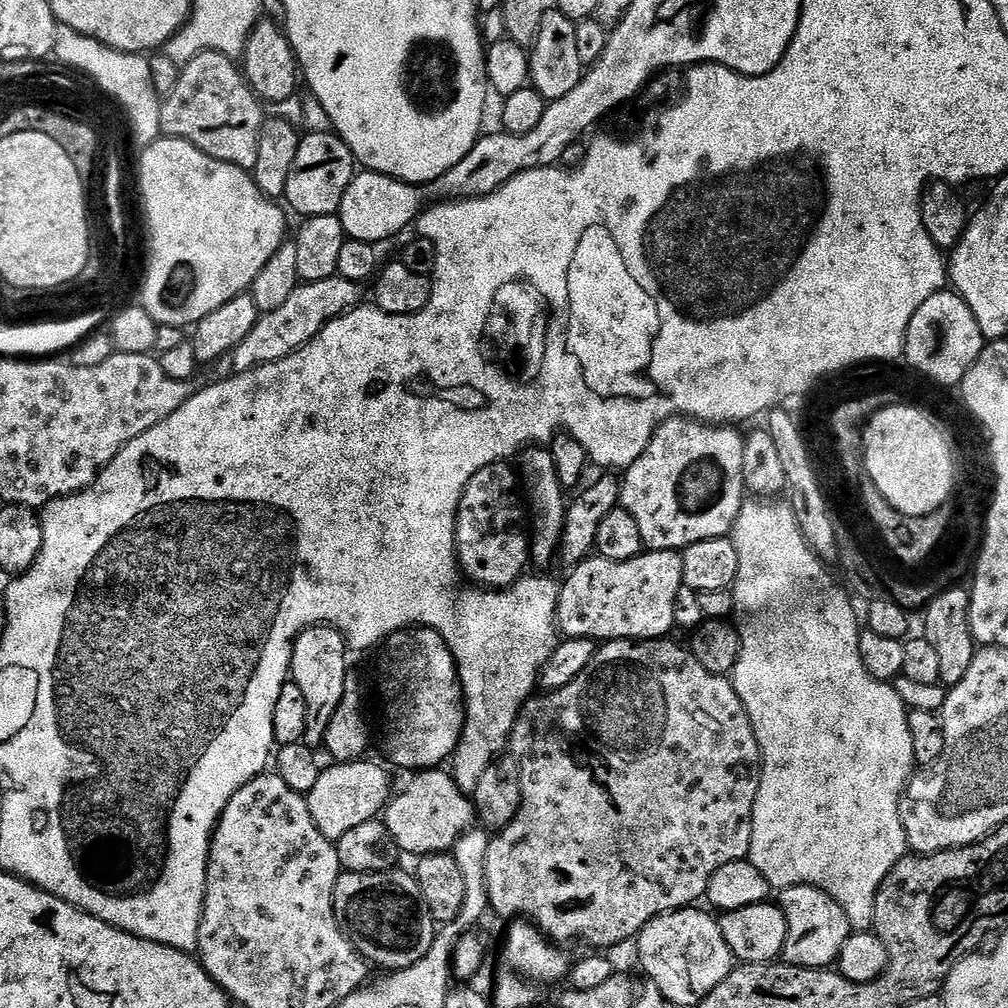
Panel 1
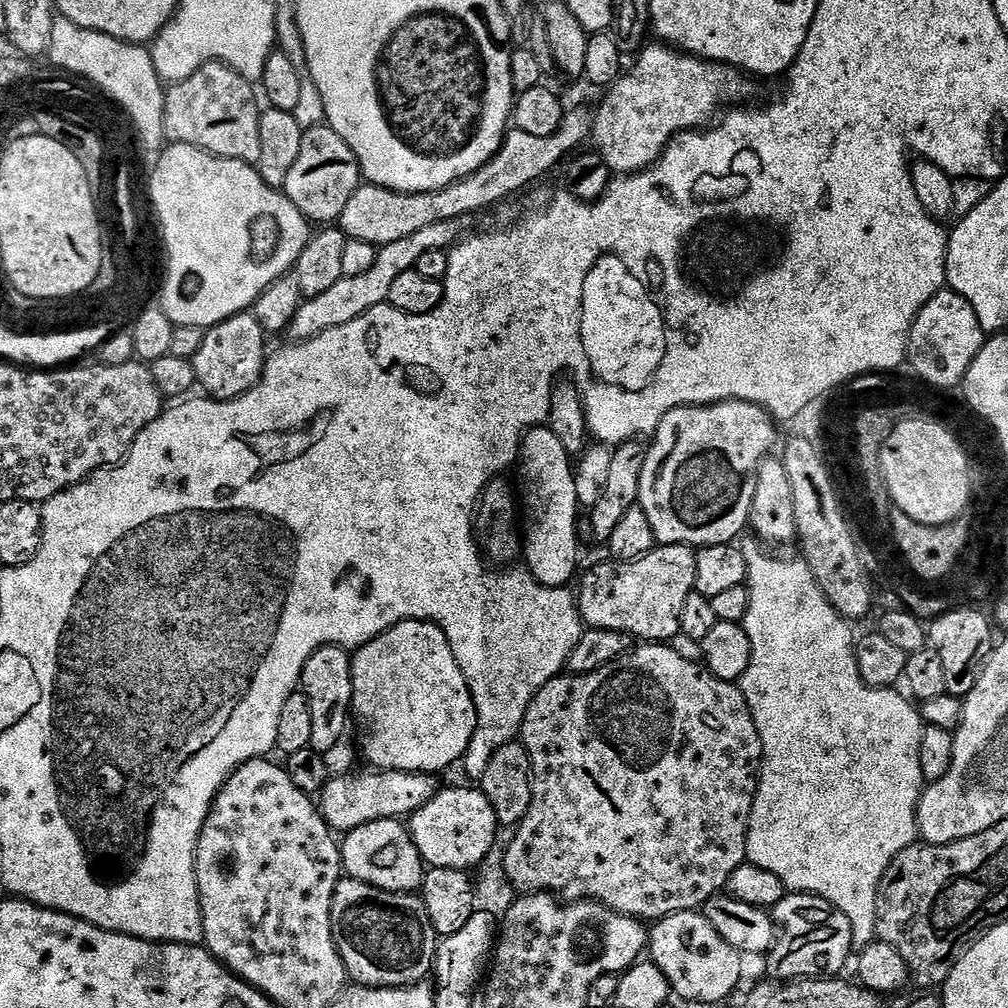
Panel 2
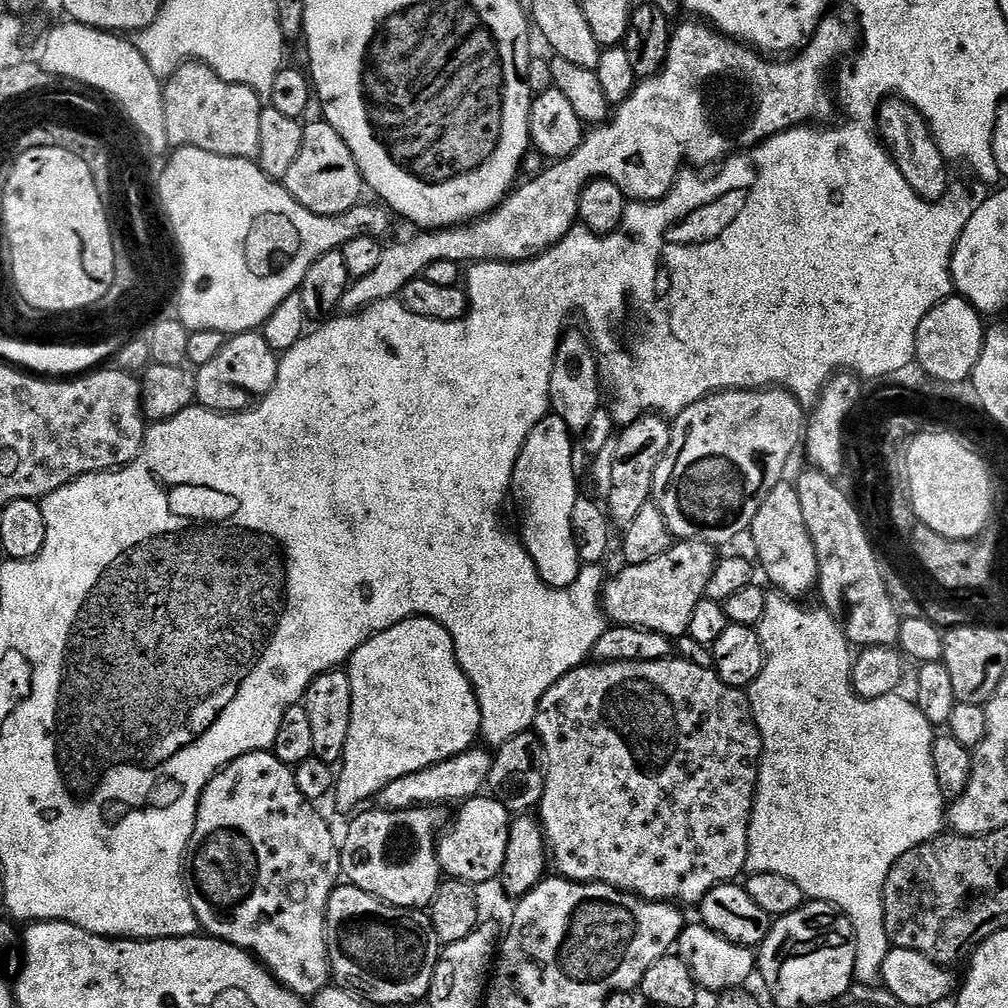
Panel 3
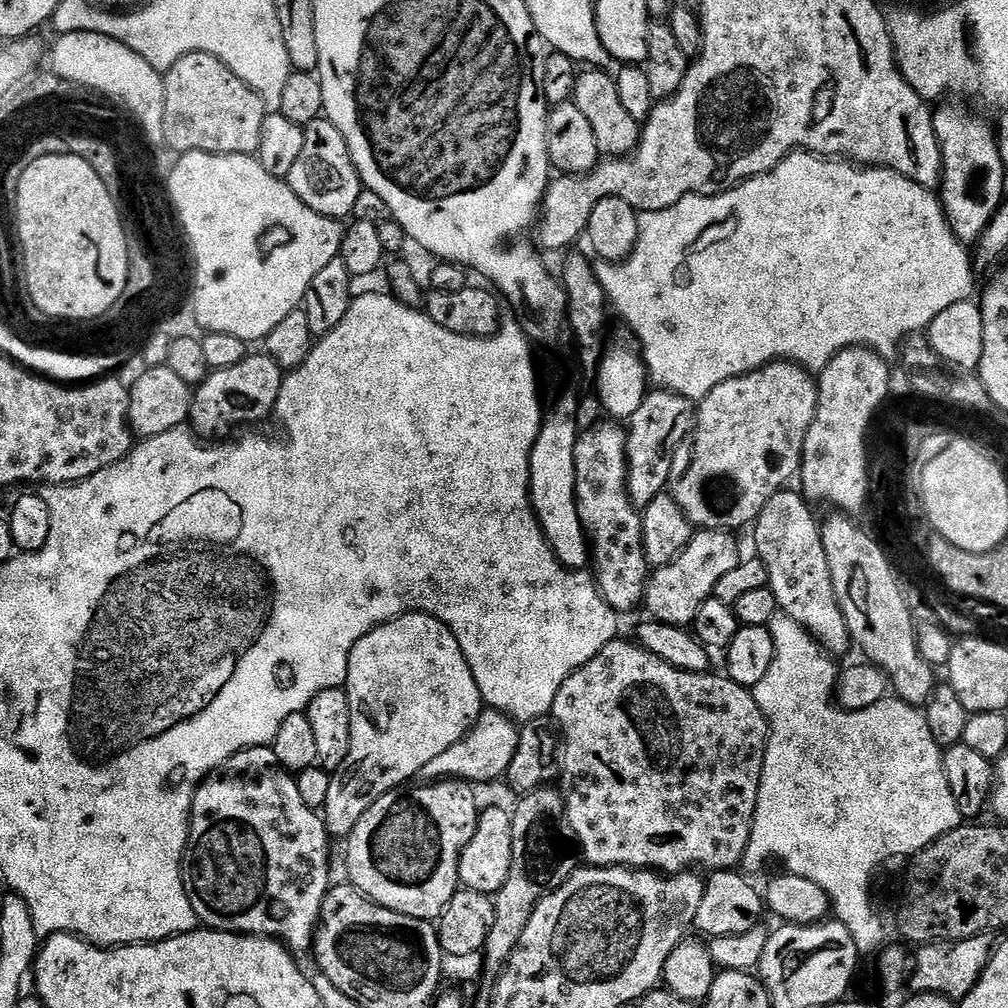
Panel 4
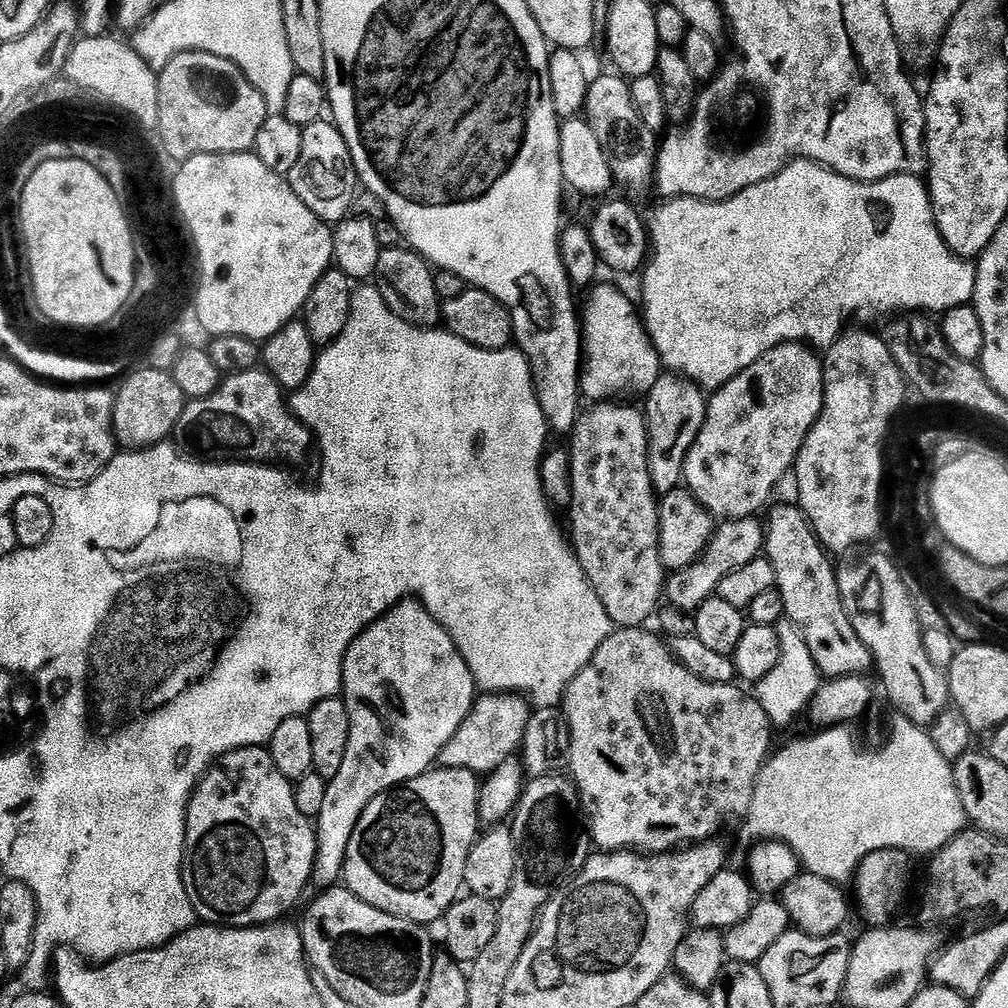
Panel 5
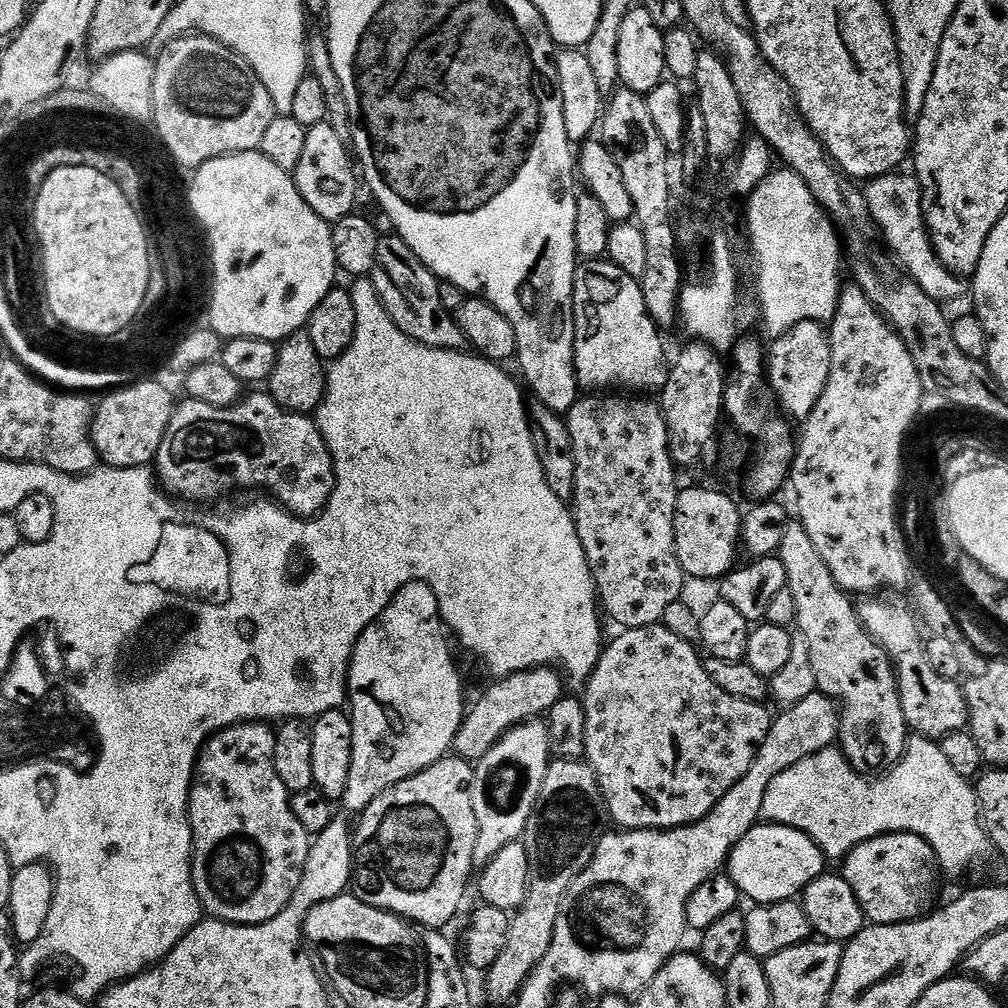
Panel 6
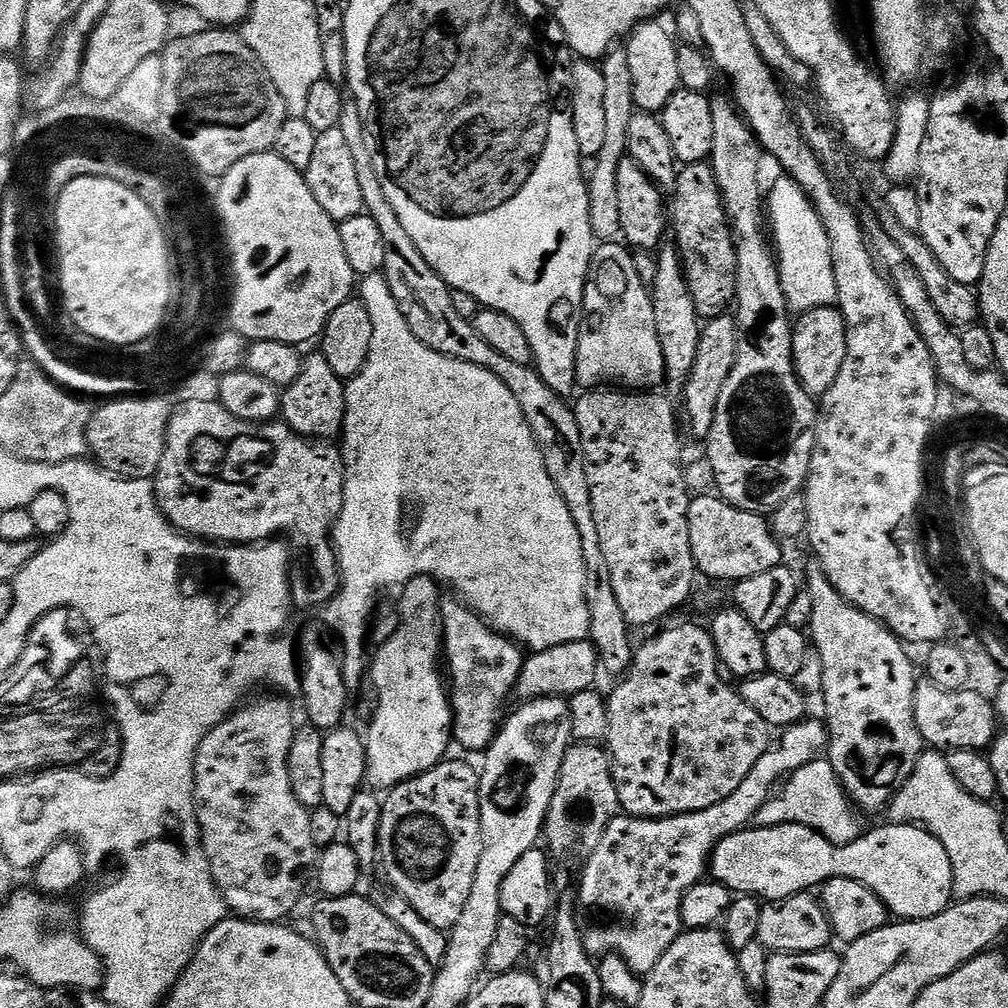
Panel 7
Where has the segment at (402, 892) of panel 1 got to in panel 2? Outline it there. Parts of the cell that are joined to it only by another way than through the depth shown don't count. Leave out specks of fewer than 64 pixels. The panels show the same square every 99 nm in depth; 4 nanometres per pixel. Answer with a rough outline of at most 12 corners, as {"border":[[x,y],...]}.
{"border":[[341,878],[332,937],[353,985],[429,979],[419,895]]}

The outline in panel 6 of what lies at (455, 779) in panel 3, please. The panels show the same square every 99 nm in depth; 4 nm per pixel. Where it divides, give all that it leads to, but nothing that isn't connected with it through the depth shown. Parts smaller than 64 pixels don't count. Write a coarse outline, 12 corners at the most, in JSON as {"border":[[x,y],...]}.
{"border":[[555,667],[492,682],[467,709],[455,755],[479,762],[566,695]]}

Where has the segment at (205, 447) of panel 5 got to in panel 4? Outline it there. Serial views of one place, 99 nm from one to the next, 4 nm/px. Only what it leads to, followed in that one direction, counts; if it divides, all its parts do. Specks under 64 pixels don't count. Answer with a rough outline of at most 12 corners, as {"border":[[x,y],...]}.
{"border":[[266,354],[209,371],[191,431],[212,442],[275,413],[285,369]]}

